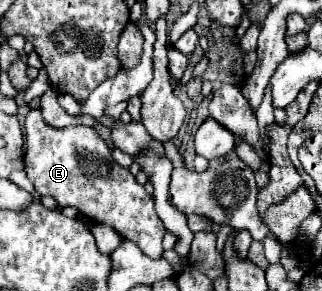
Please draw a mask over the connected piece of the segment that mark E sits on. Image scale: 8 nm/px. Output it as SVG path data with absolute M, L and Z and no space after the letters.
M40 109L26 115L26 173L40 195L50 195L60 207L76 207L94 223L110 225L124 239L136 243L140 251L152 259L160 259L164 225L156 217L154 201L142 185L136 183L128 169L112 161L112 149L98 137L92 127L76 125L66 129L52 129L44 123Z

